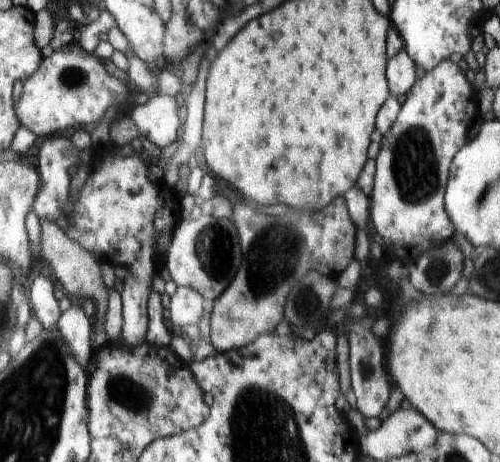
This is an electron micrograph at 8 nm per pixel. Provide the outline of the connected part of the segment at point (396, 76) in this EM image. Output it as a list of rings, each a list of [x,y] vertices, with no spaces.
[[[405,49],[389,59],[387,81],[389,81],[389,93],[395,98],[399,95],[406,95],[418,81],[416,67],[413,65],[411,57],[405,53]]]

